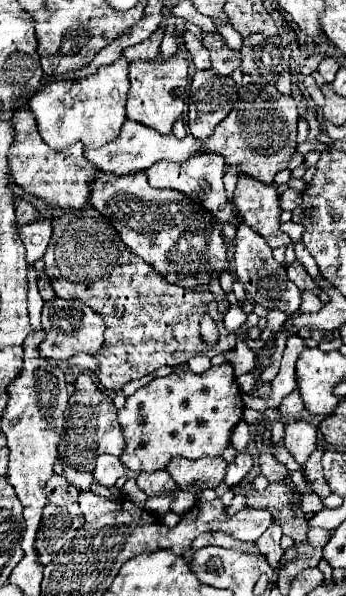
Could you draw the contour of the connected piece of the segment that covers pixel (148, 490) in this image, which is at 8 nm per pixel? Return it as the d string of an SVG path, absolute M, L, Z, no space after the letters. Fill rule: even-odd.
M161 470L159 474L139 474L137 478L137 486L147 494L147 496L159 496L159 494L171 494L177 490L177 484L173 482L173 478Z

